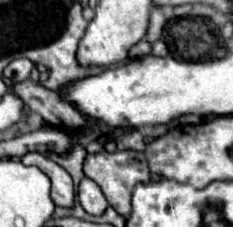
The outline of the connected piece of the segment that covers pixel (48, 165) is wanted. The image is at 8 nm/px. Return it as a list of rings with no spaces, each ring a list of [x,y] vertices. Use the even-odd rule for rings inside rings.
[[[42,153],[24,155],[22,163],[36,165],[42,173],[46,173],[50,177],[50,181],[52,181],[50,195],[52,195],[52,201],[56,205],[60,205],[60,207],[72,207],[72,203],[74,203],[74,183],[72,183],[72,177],[68,175],[66,169],[62,169],[56,161],[48,159]]]

